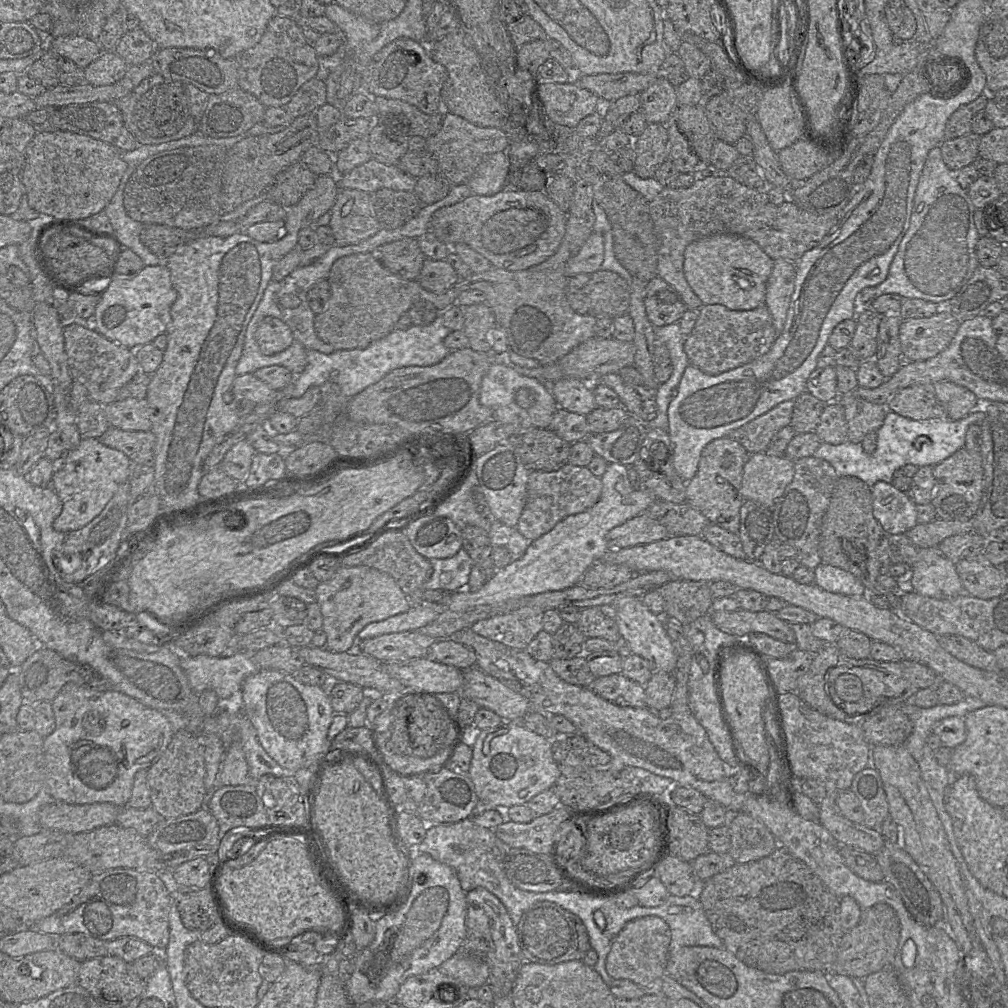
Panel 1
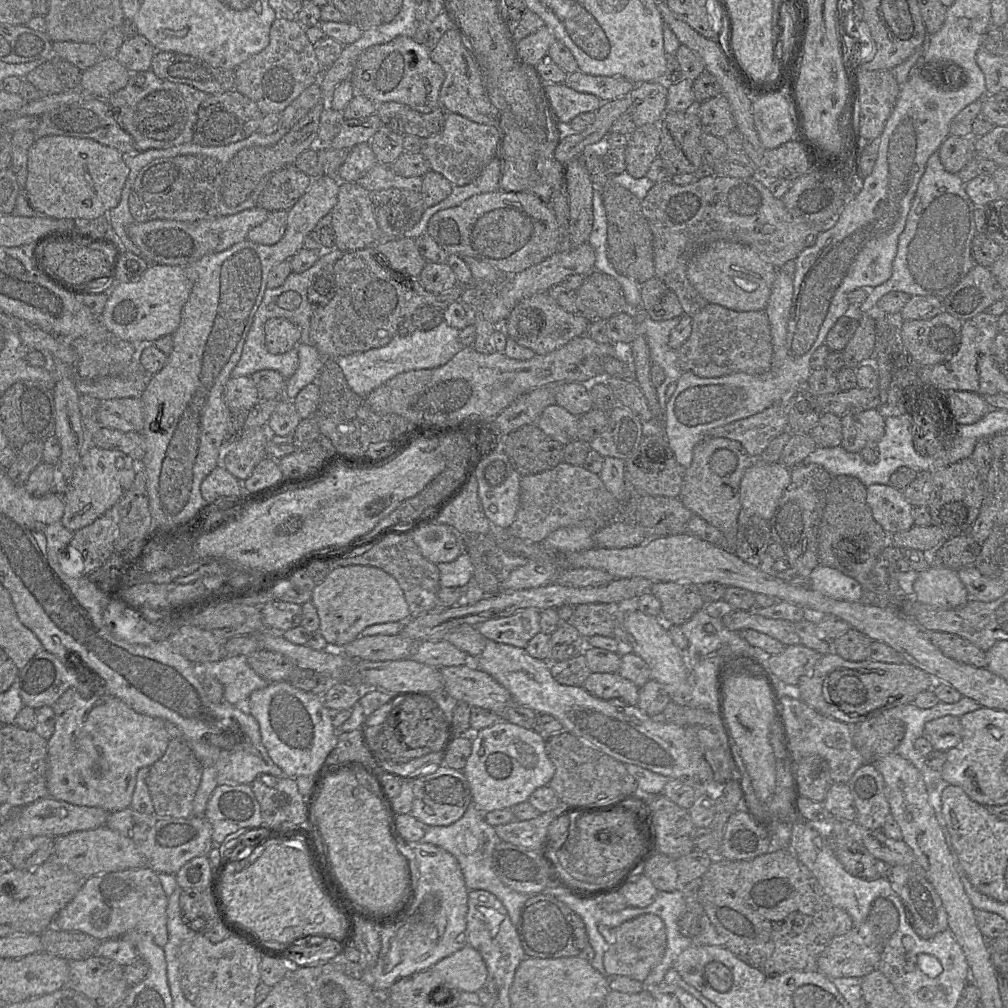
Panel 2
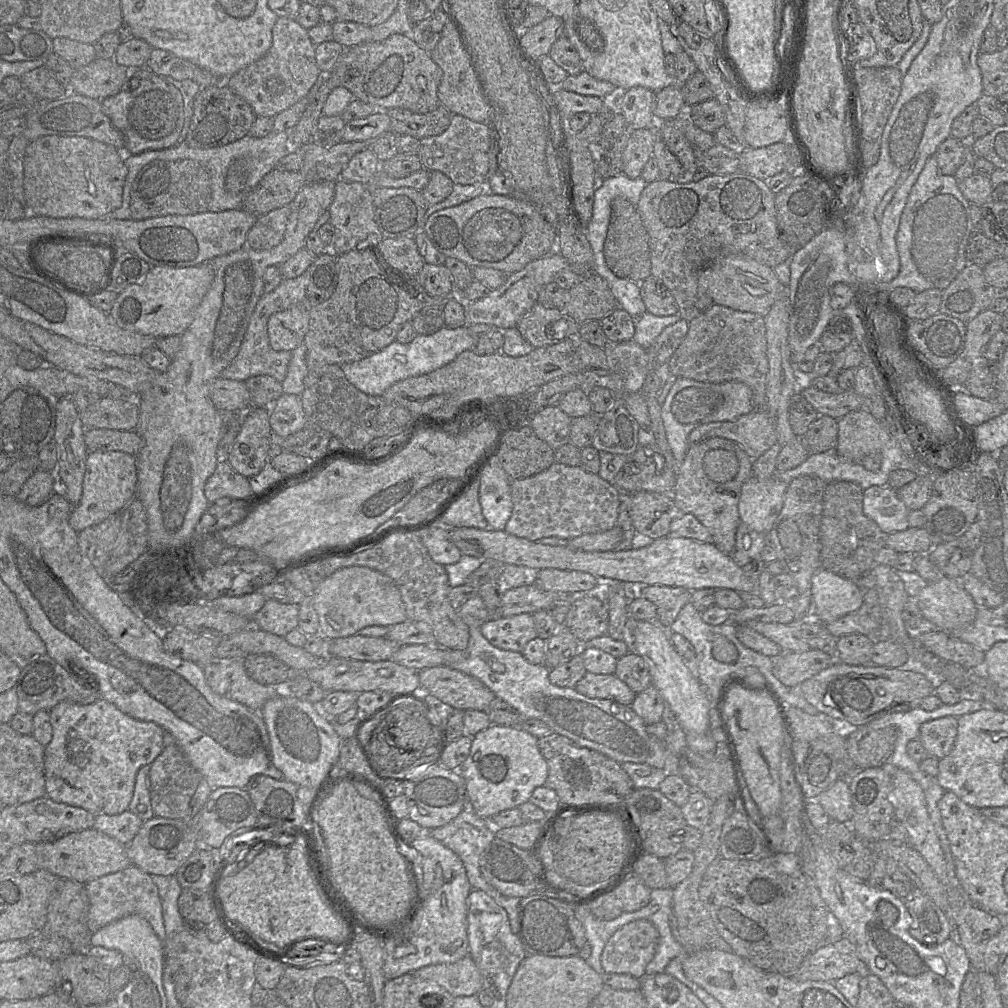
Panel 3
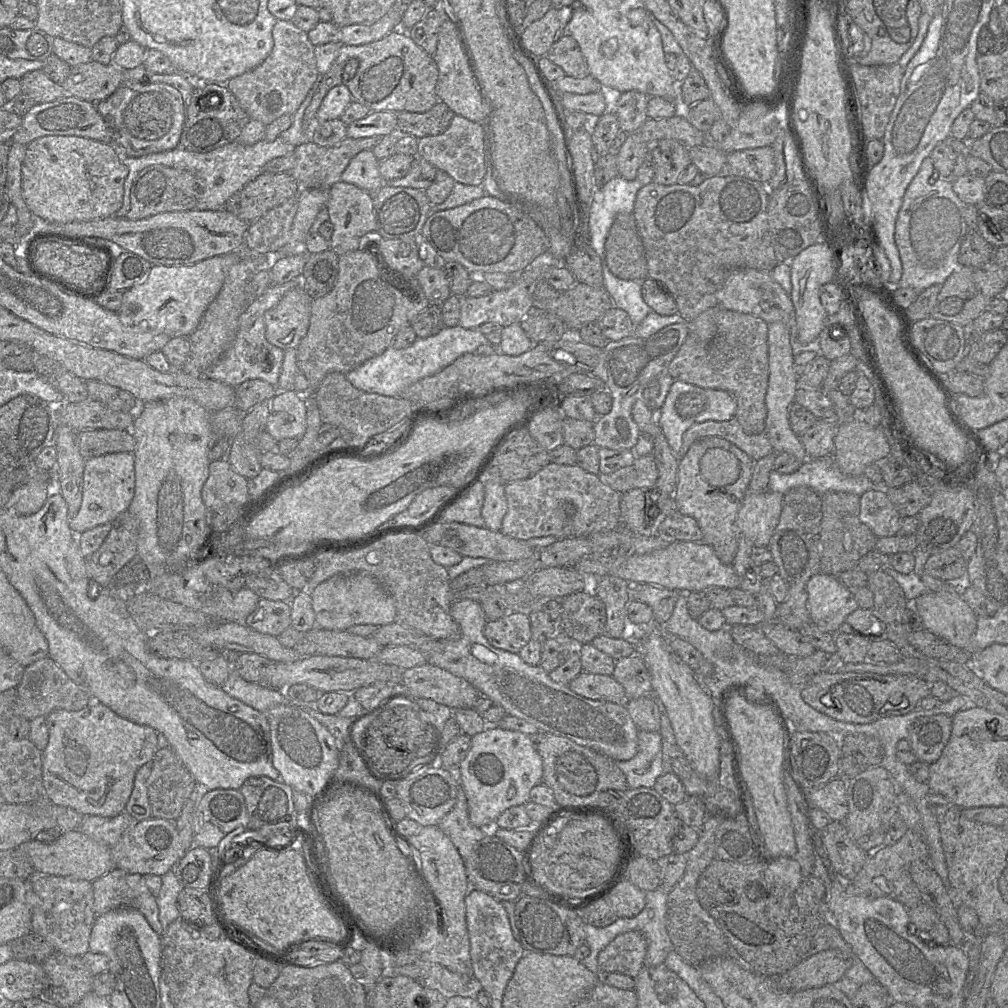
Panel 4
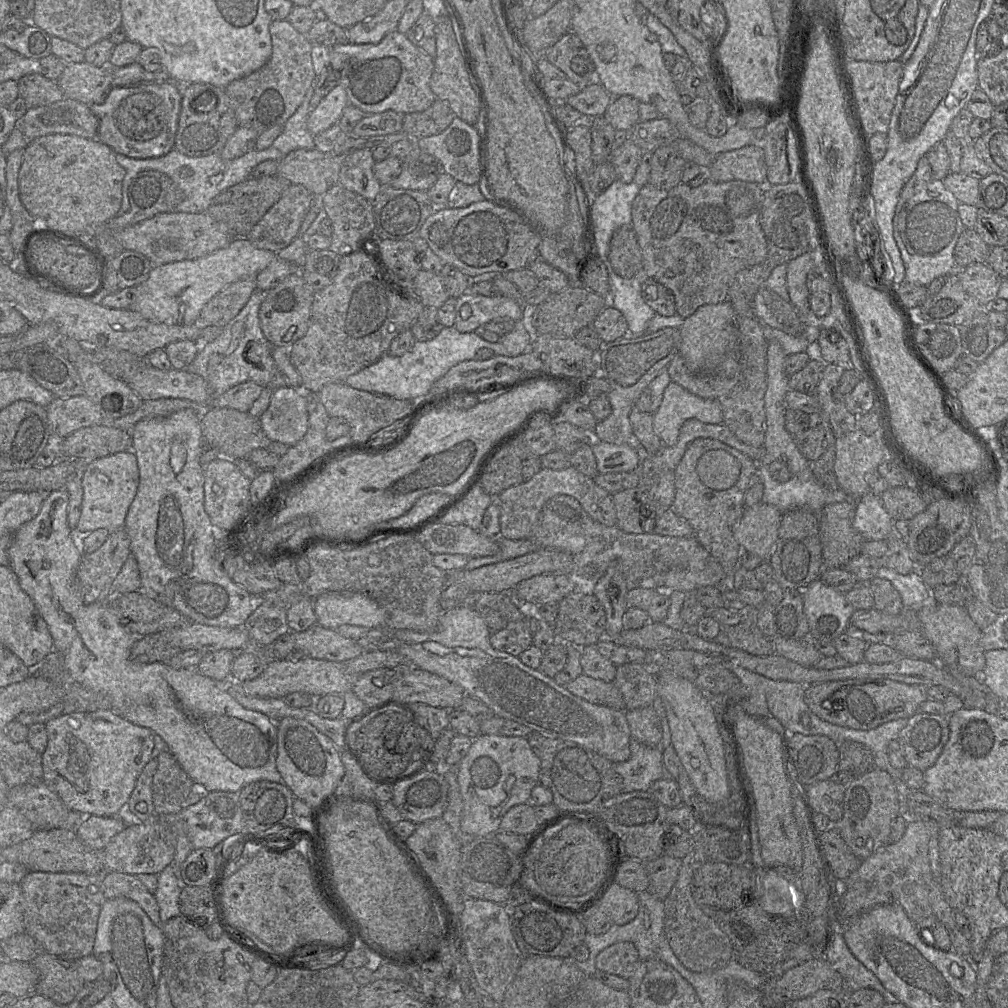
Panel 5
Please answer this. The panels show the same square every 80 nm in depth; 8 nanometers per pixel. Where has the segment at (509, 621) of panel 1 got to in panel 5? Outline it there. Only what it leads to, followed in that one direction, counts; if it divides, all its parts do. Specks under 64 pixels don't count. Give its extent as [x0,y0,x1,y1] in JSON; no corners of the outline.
[490,616,532,657]

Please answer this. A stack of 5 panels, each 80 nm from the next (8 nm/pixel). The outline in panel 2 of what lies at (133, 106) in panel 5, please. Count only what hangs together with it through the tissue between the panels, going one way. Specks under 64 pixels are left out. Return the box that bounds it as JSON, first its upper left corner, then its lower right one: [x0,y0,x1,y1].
[135,91,186,140]

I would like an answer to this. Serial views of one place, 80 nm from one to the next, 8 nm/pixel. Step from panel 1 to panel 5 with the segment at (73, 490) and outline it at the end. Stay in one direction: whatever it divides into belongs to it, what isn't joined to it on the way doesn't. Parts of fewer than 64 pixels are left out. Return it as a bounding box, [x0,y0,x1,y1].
[76,450,139,538]

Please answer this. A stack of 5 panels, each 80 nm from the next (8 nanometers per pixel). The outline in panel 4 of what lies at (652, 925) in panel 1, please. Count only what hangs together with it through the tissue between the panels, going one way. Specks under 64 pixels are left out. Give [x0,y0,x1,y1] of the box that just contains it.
[598,931,645,979]

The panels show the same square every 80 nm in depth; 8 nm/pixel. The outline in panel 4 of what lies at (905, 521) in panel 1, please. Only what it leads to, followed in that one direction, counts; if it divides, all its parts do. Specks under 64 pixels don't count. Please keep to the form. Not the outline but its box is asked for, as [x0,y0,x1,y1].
[859,490,901,538]

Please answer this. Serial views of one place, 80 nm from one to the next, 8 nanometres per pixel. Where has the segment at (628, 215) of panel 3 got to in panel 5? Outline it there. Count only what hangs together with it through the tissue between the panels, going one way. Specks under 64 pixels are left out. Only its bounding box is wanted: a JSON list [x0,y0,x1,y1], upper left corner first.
[609,224,643,278]

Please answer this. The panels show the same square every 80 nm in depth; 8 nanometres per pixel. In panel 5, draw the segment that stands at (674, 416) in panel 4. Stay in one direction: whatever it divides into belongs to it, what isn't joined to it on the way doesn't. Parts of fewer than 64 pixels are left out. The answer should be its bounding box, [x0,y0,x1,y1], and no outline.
[653,381,721,445]

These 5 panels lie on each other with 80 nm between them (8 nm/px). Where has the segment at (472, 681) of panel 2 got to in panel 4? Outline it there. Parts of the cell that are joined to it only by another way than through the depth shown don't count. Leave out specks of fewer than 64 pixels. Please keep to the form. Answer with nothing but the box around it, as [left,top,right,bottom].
[395,663,482,711]

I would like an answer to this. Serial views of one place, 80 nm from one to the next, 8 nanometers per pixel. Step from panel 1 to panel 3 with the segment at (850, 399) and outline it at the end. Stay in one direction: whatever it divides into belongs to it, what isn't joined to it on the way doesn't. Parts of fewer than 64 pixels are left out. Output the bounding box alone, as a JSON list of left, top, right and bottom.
[836,410,891,462]

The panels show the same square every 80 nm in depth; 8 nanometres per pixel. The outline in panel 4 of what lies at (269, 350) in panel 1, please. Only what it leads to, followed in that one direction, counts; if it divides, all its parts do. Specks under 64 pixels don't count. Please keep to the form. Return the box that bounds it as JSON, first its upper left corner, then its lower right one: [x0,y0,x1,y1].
[265,285,312,351]

